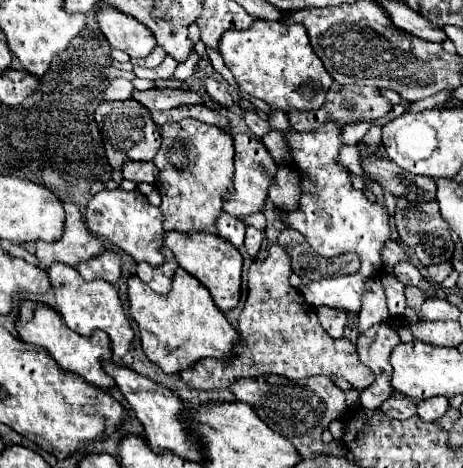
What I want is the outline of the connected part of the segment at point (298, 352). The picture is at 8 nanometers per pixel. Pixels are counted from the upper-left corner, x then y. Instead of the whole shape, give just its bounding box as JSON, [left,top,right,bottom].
[180,244,374,390]

